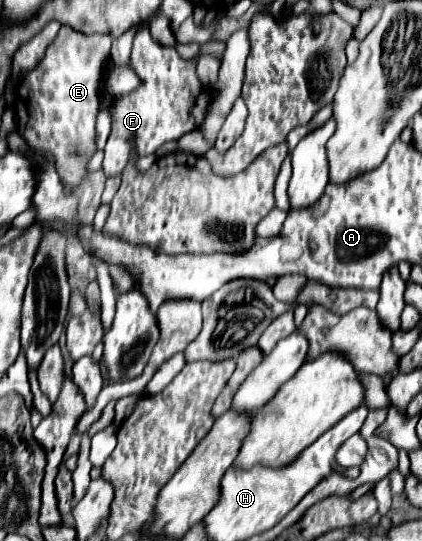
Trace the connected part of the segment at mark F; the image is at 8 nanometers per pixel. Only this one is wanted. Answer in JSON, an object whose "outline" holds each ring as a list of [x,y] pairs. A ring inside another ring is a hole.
{"outline":[[[147,27],[139,29],[135,35],[131,67],[139,75],[141,85],[131,93],[113,97],[111,133],[105,145],[105,159],[101,167],[105,177],[121,175],[131,151],[137,151],[139,157],[153,155],[163,143],[177,141],[185,133],[201,129],[201,123],[205,121],[207,109],[213,101],[213,91],[201,91],[201,83],[195,75],[195,63],[181,59],[175,47],[163,47],[155,43]]]}

